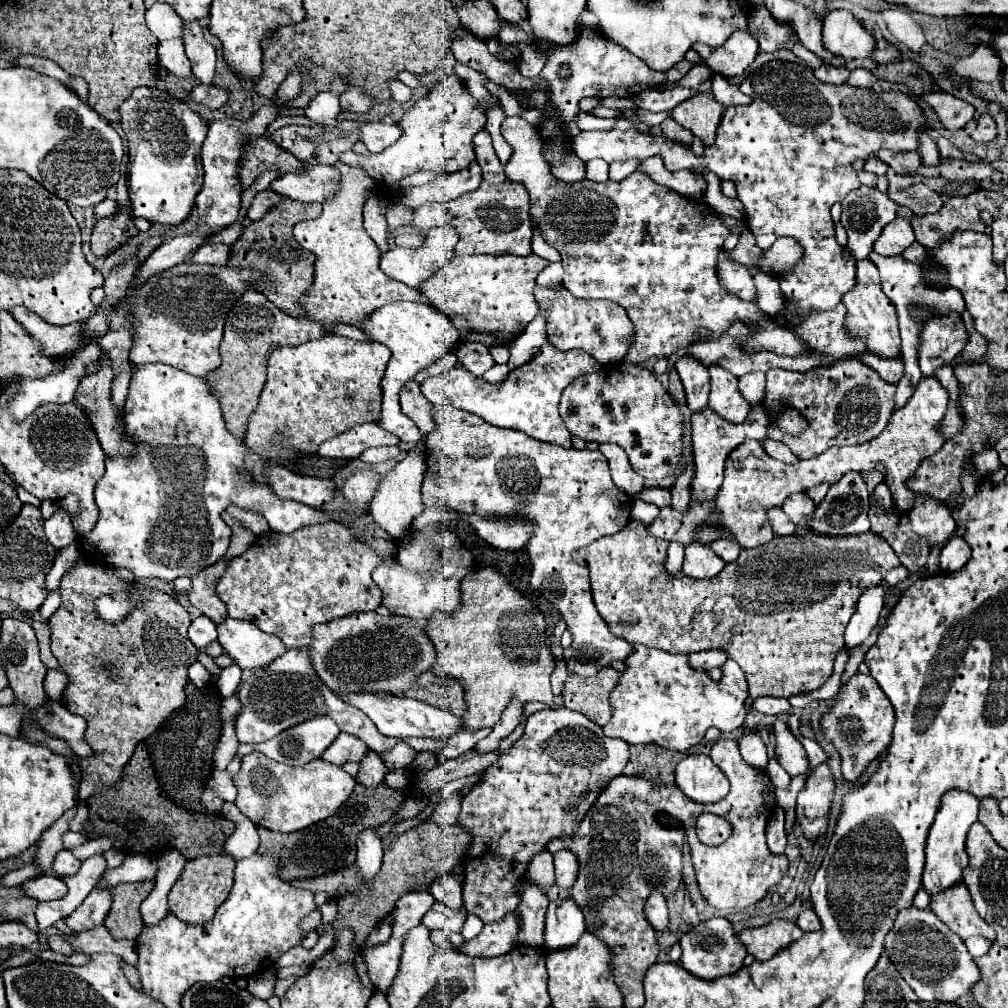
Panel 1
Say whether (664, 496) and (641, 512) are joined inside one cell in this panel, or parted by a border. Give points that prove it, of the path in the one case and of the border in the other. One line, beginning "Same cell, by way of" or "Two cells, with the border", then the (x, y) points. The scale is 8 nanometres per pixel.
Two cells, with the border (638, 498), (642, 499), (643, 501), (646, 501), (647, 503), (653, 504), (654, 506), (657, 506), (660, 510)

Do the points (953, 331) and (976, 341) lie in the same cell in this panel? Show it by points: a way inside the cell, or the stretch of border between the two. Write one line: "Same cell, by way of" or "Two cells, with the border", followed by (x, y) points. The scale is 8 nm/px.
Two cells, with the border (960, 314), (968, 335), (967, 344), (965, 345), (965, 348), (963, 349), (963, 351), (961, 351), (961, 353)

